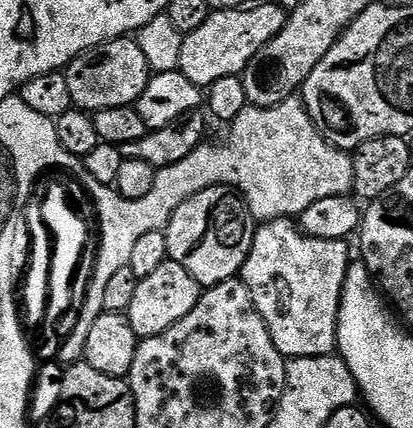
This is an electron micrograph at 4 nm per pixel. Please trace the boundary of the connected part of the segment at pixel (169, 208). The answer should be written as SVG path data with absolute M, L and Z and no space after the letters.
M292 98L277 108L249 106L239 117L230 121L229 128L231 128L231 137L228 138L227 144L201 143L197 146L197 150L193 150L193 154L189 154L189 158L181 158L181 162L173 162L173 166L158 169L155 173L153 190L149 190L149 194L145 194L145 198L130 200L119 195L112 185L97 182L97 178L93 178L93 174L88 172L85 174L87 184L91 184L91 188L95 188L93 200L103 219L101 226L103 237L99 240L99 256L95 259L95 272L91 275L85 293L85 310L81 314L81 330L76 334L75 341L67 347L67 362L75 362L82 357L85 350L85 338L89 338L89 329L103 312L105 289L107 289L109 281L112 280L113 274L117 274L117 270L130 265L137 241L150 232L164 231L173 218L177 206L181 206L181 202L193 198L193 194L201 194L201 190L209 190L218 184L226 184L227 187L242 193L248 205L253 209L256 221L266 222L297 218L320 198L346 196L354 189L352 157L346 151L336 148L335 145L328 144L327 137L311 121L311 115L307 113L302 99Z

